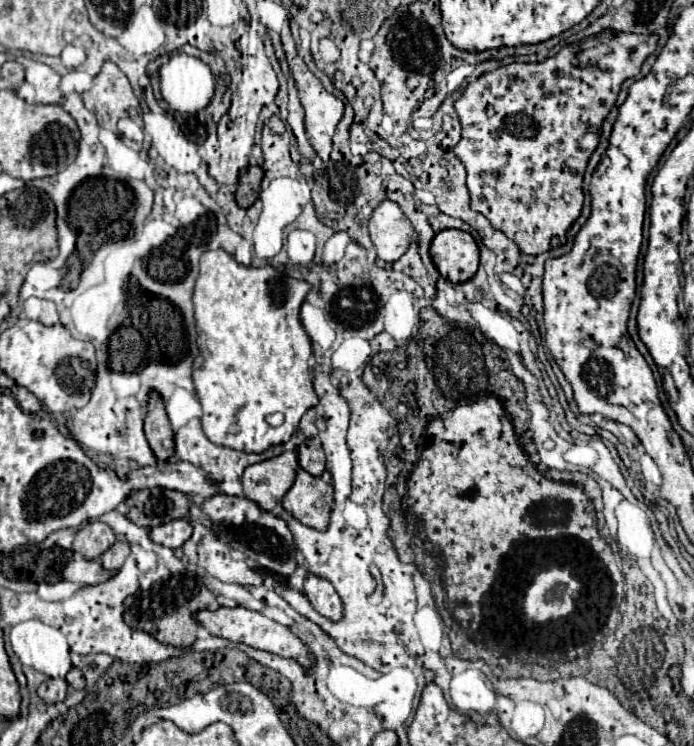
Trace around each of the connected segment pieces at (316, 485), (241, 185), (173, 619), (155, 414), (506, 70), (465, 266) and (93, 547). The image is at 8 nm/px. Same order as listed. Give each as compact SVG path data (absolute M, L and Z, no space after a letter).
M298 469L296 481L284 495L282 505L302 525L324 531L332 509L332 483Z
M246 167L240 171L240 179L238 179L238 191L236 191L236 203L244 209L252 207L254 201L260 195L260 183L264 177L264 169L262 167Z
M190 571L172 575L168 581L162 581L160 587L152 587L148 591L140 591L124 601L124 619L132 629L146 631L154 635L160 643L170 643L174 647L190 647L196 641L196 633L200 623L196 621L196 613L202 609L218 609L220 603L216 595Z
M152 393L150 405L148 405L144 431L150 443L150 449L154 451L158 461L168 461L170 457L174 457L174 431L166 417L164 403L156 393Z
M614 33L610 37L606 37L604 41L582 41L580 45L568 45L564 47L556 57L546 59L544 63L512 63L508 67L500 67L498 71L492 71L488 75L482 75L480 79L476 79L474 83L470 83L464 91L464 95L454 103L456 113L460 117L462 123L462 139L460 143L454 147L454 153L458 155L458 159L464 163L466 171L468 171L468 191L470 191L470 199L472 199L472 209L482 213L492 225L494 229L502 231L508 239L512 239L518 249L526 255L538 255L542 251L550 249L550 241L552 237L564 239L566 231L570 229L570 225L578 219L580 211L582 211L582 203L584 203L584 193L582 193L582 177L584 177L584 169L588 165L590 155L594 153L594 149L598 147L598 137L600 137L600 129L602 129L602 121L606 119L606 115L610 113L620 87L624 83L624 79L634 77L640 73L640 67L644 63L644 59L656 49L656 37L652 35L632 35L632 33Z
M460 229L440 231L430 245L430 255L440 275L452 283L464 283L478 271L478 245Z
M92 521L82 527L74 539L74 551L82 553L86 559L100 557L116 541L112 529L106 523Z

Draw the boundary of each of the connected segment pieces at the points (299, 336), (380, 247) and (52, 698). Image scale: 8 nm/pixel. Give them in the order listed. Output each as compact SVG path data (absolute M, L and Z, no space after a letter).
M224 249L206 251L200 257L200 275L192 295L198 327L194 387L204 411L202 427L212 443L246 453L262 453L272 445L286 443L298 429L302 415L310 407L318 405L313 371L308 365L308 359L312 357L312 343L300 321L300 307L310 287L312 285L308 281L292 279L272 265L244 267Z
M382 201L382 205L374 209L368 221L368 231L378 251L378 259L394 263L406 253L414 227L410 219L402 213L398 203Z
M48 679L38 687L38 695L46 703L60 703L68 695L68 683L66 679Z

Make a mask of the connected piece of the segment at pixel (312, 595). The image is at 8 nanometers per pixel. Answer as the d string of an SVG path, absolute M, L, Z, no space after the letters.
M310 575L310 577L306 577L304 587L306 587L308 601L314 605L314 609L318 613L328 617L330 621L342 619L342 599L328 579Z

